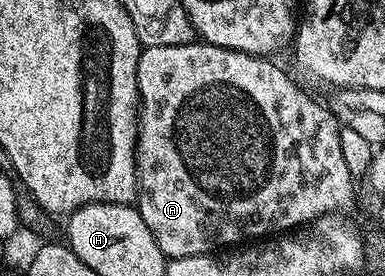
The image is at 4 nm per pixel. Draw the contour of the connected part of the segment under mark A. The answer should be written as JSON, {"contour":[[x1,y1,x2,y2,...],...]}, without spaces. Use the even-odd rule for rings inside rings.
{"contour":[[192,41,185,45,157,45,156,47,143,47,139,52,139,60,137,61,137,89,139,90,139,109,137,112,137,130,135,132,135,172,137,173,137,209,141,213,141,221,145,221,145,225,149,225,149,233,153,233,153,241,157,241,157,245,161,245,161,253,167,256,168,260,180,259,181,257,193,257,194,255,205,255,214,252,216,249,226,248,228,245,239,245,244,241,254,240,256,237,271,237,276,233,287,233,292,229,298,229,308,223,315,222,322,215,330,215,332,213,346,212,346,207,355,199,355,183,356,180,351,175,349,168,345,165,344,154,341,153,341,124,338,119,331,113,330,106,318,103,315,99,310,99,307,95,302,95,297,88,291,84,291,79,278,67,277,64,271,63,270,58,262,55,250,55,249,53,241,53,233,49,225,49,218,47,212,43,202,41]]}

